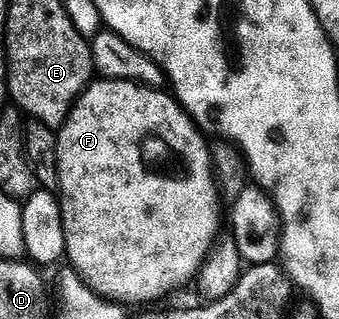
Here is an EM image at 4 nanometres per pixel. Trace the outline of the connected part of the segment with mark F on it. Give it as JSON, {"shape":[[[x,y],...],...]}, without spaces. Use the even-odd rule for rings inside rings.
{"shape":[[[98,80],[86,87],[86,91],[75,102],[66,117],[66,123],[57,131],[57,135],[57,164],[61,180],[59,206],[62,210],[62,223],[65,226],[66,256],[68,260],[70,258],[71,267],[77,270],[86,284],[97,294],[111,298],[117,303],[146,302],[150,298],[166,294],[168,288],[162,282],[162,214],[206,214],[206,218],[198,218],[198,222],[210,222],[210,206],[216,202],[212,193],[216,179],[208,169],[208,142],[206,146],[205,140],[202,139],[203,131],[185,109],[178,105],[178,99],[165,89],[151,88],[136,82]],[[194,202],[202,202],[202,210],[198,210]]]}

